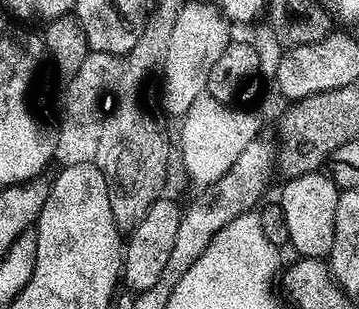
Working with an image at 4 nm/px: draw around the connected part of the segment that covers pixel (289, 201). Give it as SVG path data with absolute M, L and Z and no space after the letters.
M325 171L306 172L302 176L290 176L282 188L280 203L284 219L288 222L289 247L298 251L302 258L326 258L332 250L332 238L336 234L336 206L340 203L340 189Z

